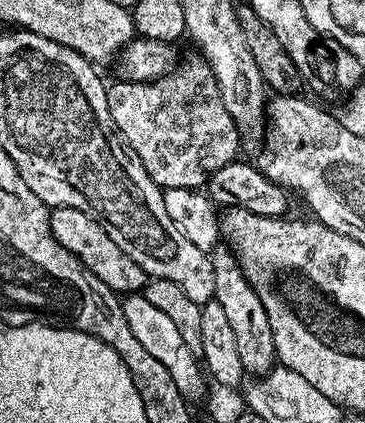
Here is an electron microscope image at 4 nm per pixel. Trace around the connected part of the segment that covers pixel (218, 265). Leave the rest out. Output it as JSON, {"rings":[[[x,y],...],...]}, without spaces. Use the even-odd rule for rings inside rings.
{"rings":[[[218,245],[211,252],[215,269],[215,293],[213,299],[223,305],[225,314],[235,333],[235,342],[239,349],[239,358],[243,360],[246,372],[250,376],[260,377],[269,374],[277,363],[275,337],[271,333],[271,321],[267,317],[267,309],[263,309],[263,301],[255,293],[255,289],[247,281],[243,269],[228,246]]]}

